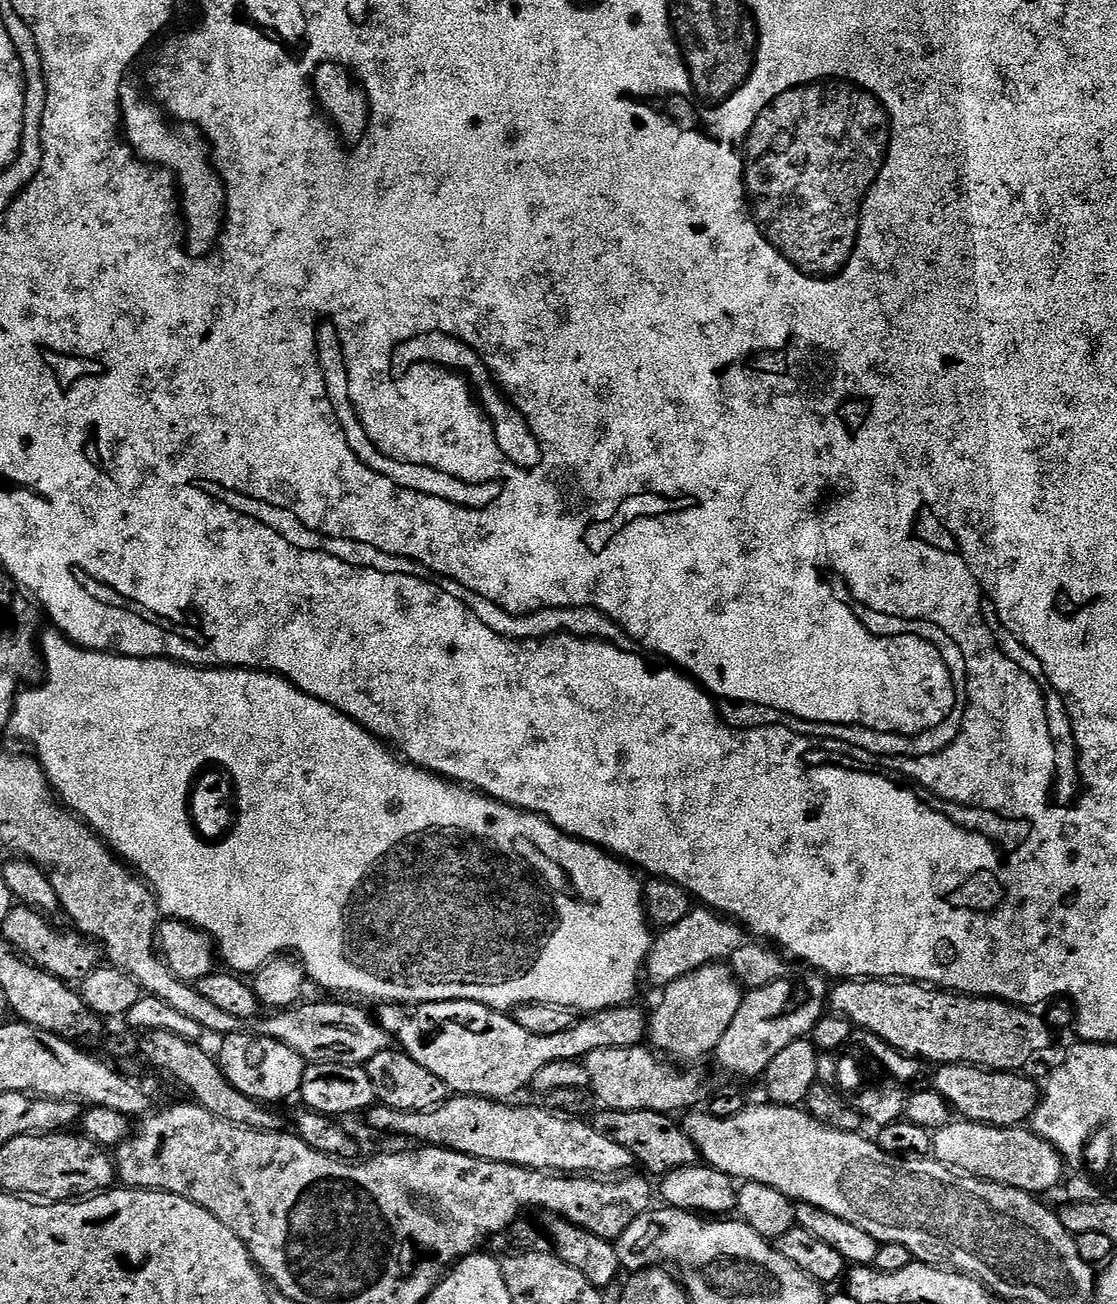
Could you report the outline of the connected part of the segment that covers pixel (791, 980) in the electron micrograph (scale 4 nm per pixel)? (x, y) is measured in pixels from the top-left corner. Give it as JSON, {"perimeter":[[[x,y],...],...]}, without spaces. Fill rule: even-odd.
{"perimeter":[[[804,970],[801,976],[789,974],[769,985],[751,989],[738,1006],[734,1022],[730,1022],[726,1034],[722,1034],[714,1060],[720,1063],[722,1071],[732,1076],[763,1077],[770,1062],[778,1058],[790,1042],[811,1037],[814,1026],[829,1007],[829,991],[829,981],[815,970]]]}

